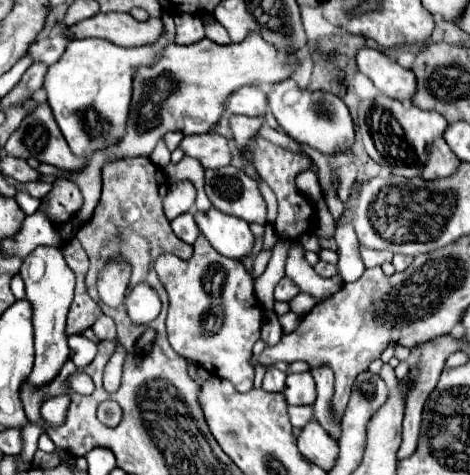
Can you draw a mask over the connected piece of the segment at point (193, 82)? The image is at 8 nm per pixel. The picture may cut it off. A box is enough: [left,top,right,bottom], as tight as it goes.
[38,33,298,223]

